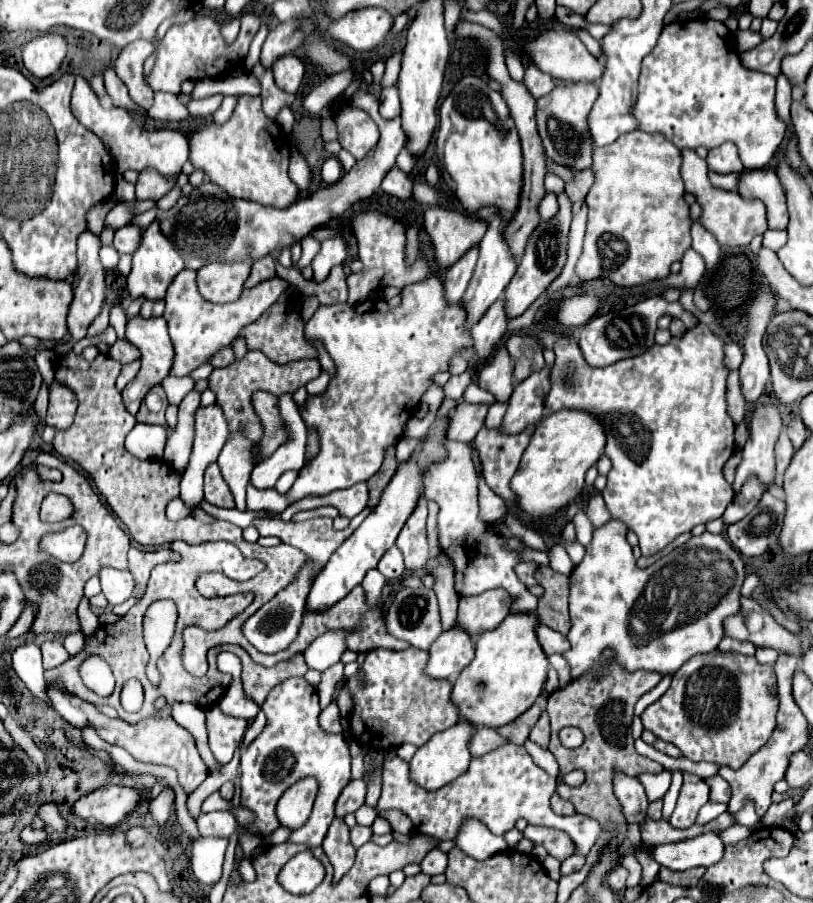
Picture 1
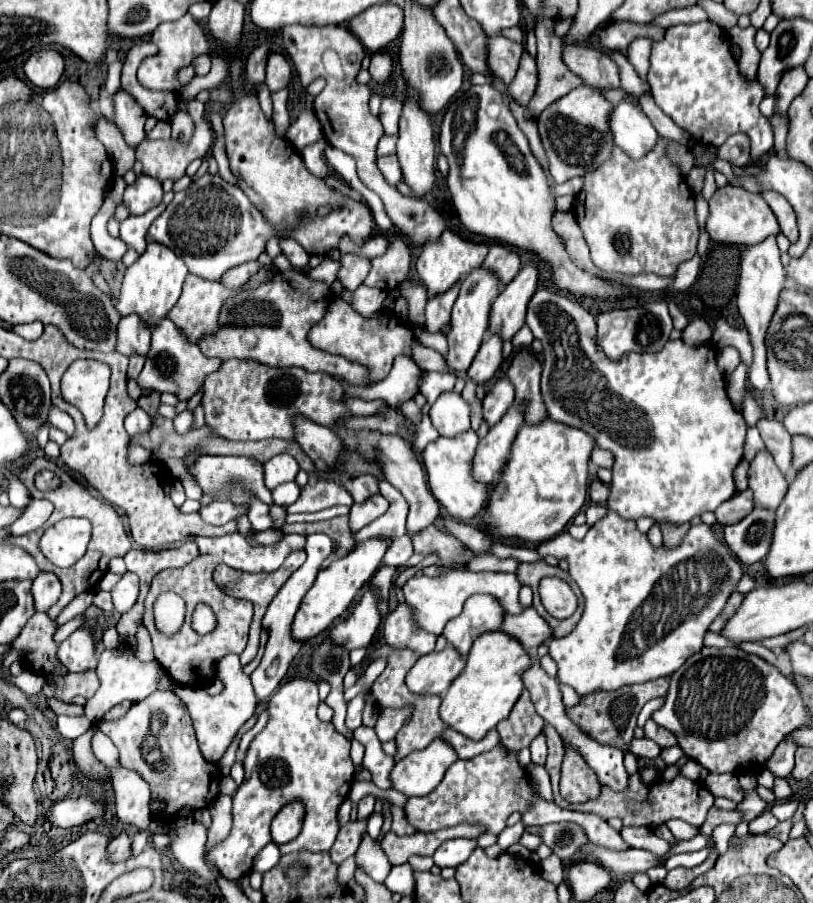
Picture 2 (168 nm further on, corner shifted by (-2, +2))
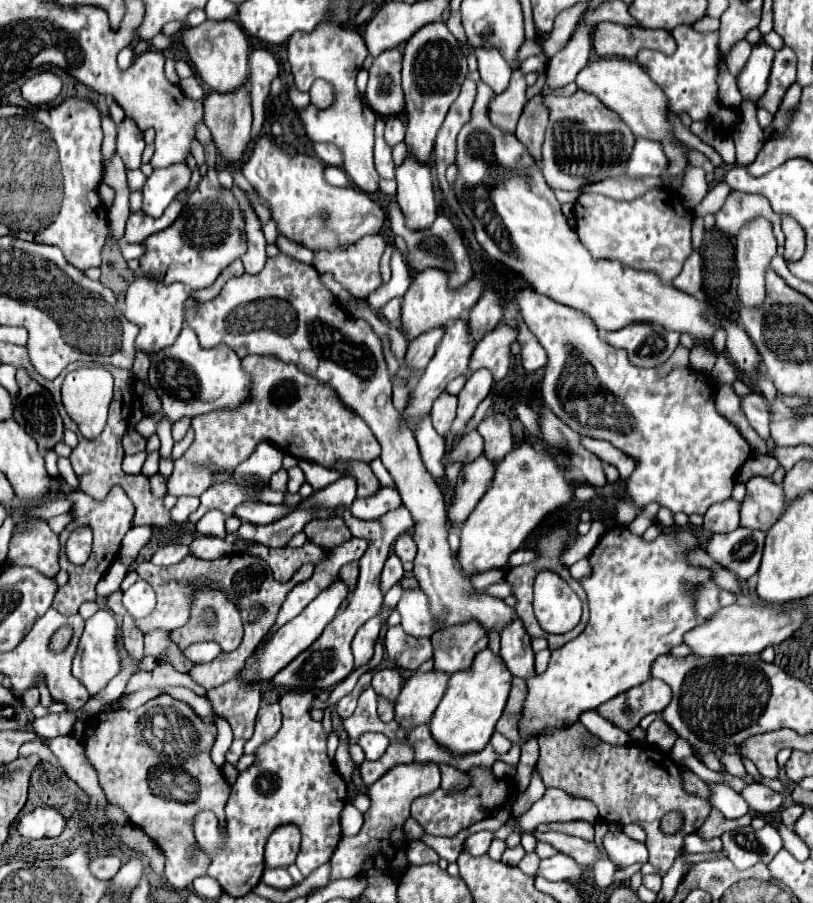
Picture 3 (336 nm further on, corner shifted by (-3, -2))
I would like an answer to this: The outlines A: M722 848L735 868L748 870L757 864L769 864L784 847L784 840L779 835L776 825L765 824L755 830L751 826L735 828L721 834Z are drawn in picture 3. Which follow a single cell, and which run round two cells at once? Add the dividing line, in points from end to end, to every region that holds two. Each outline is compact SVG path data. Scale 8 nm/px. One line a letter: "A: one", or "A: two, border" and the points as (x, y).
A: one

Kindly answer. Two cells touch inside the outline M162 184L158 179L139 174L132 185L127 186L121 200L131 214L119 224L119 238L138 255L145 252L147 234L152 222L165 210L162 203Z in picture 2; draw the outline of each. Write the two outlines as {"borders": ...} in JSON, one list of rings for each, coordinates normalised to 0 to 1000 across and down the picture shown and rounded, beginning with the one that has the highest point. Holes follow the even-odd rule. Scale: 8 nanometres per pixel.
{"borders":[[[[171,193],[162,205],[156,206],[149,221],[161,239],[178,237],[199,225],[199,204],[194,198]]],[[[198,225],[178,237],[157,239],[146,248],[146,264],[160,275],[165,275],[170,282],[178,279],[181,271],[181,259],[187,246],[203,233],[203,226]]]]}

